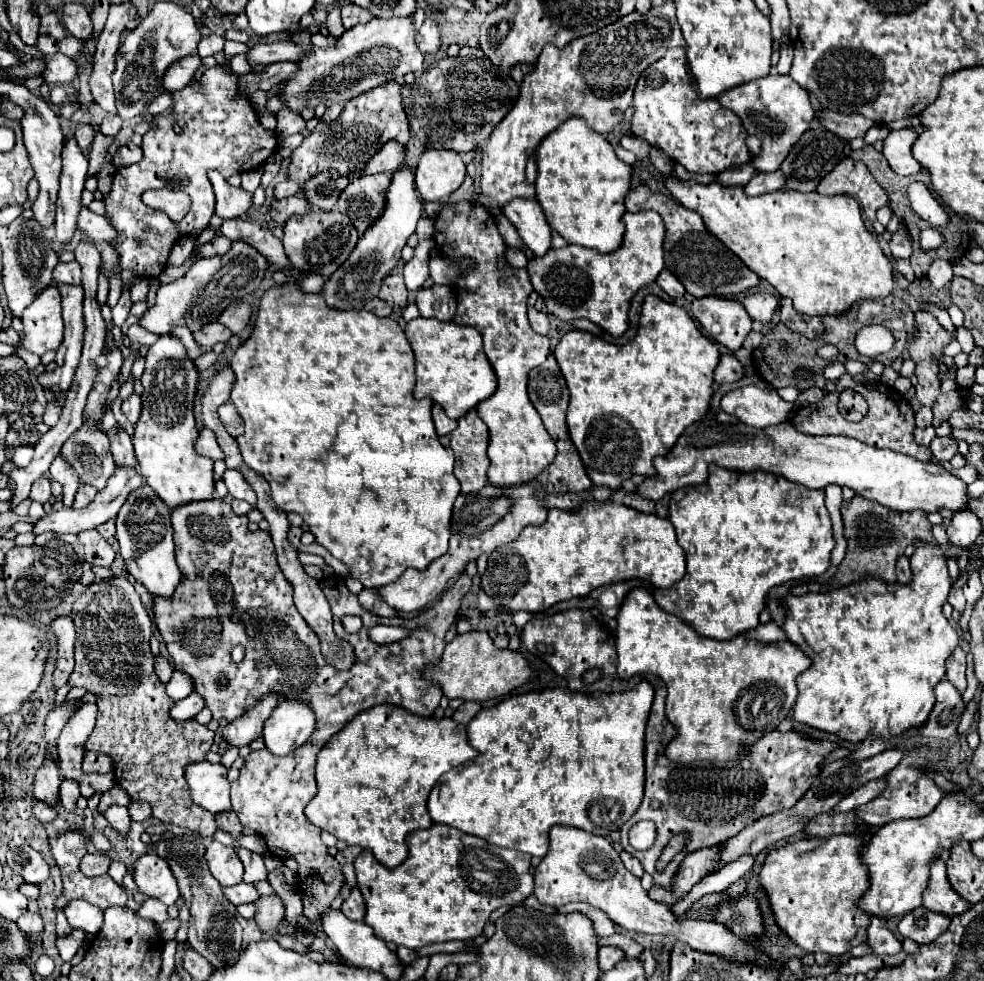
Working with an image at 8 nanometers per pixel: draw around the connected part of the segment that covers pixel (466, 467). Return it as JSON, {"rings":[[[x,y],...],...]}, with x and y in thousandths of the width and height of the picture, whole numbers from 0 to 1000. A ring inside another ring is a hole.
{"rings":[[[484,417],[465,427],[465,435],[451,448],[463,464],[461,484],[470,494],[470,503],[488,501],[496,486],[496,437],[484,423]]]}

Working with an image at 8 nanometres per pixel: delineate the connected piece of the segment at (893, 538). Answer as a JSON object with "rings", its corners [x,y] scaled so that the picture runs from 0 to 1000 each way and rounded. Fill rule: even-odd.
{"rings":[[[868,505],[864,511],[856,511],[856,529],[858,529],[858,547],[862,551],[860,568],[858,568],[858,580],[850,582],[850,590],[854,592],[852,598],[868,594],[874,588],[886,586],[894,588],[902,594],[911,592],[909,576],[911,570],[919,564],[919,560],[929,551],[935,549],[945,556],[953,556],[947,547],[947,535],[941,529],[939,521],[925,521],[925,523],[913,523],[904,521],[902,517],[896,517],[894,513],[876,509],[874,505]]]}

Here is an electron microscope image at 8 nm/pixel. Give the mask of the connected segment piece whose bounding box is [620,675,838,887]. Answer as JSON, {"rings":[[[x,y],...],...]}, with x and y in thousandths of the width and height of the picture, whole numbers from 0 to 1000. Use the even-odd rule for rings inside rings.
{"rings":[[[663,688],[661,694],[667,702],[667,710],[661,723],[659,739],[657,739],[657,802],[654,802],[654,814],[648,827],[638,835],[638,839],[630,845],[630,859],[634,867],[648,874],[654,888],[659,888],[667,902],[679,904],[683,892],[687,890],[691,878],[711,863],[722,863],[736,859],[740,853],[752,849],[758,841],[772,835],[774,831],[785,831],[793,825],[803,825],[815,810],[823,804],[827,790],[833,788],[839,770],[843,766],[852,764],[848,755],[841,753],[817,753],[811,745],[785,745],[778,747],[770,757],[764,759],[762,768],[754,776],[746,778],[683,778],[675,772],[675,761],[681,757],[681,753],[687,749],[683,737],[675,729],[675,715],[677,715],[677,700],[675,696]],[[772,788],[776,792],[776,800],[787,806],[772,806]],[[661,817],[671,817],[671,825],[663,827]],[[659,835],[667,841],[667,857],[657,867],[646,867],[638,859],[638,847],[644,839]],[[687,851],[699,851],[697,861],[691,870],[685,872],[685,876],[675,884],[675,888],[667,886],[667,880],[675,867],[675,863],[681,859],[681,853]]]}

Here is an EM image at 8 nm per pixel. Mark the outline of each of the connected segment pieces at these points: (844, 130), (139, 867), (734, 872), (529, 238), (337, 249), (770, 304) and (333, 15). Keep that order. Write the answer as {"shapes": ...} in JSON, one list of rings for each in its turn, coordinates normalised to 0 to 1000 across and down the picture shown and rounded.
{"shapes":[[[[839,111],[829,113],[829,123],[837,131],[846,134],[848,138],[852,138],[852,140],[856,140],[860,144],[866,144],[870,140],[878,140],[884,129],[894,127],[894,125],[888,125],[886,121],[880,121],[876,117],[858,117],[858,115],[839,113]]],[[[157,867],[144,872],[136,882],[136,898],[139,908],[136,908],[136,918],[142,923],[152,915],[163,916],[167,923],[177,923],[183,914],[179,896],[167,876],[163,876]]],[[[756,872],[756,874],[748,876],[746,880],[734,884],[728,892],[720,892],[717,896],[713,896],[711,900],[707,900],[707,902],[703,904],[703,908],[697,912],[697,916],[691,916],[691,918],[683,925],[683,931],[689,935],[689,933],[693,933],[705,918],[709,918],[713,912],[738,908],[746,898],[750,898],[758,888],[762,888],[764,880],[766,880],[766,874],[758,874],[758,872]]],[[[520,203],[520,207],[510,209],[510,217],[514,219],[514,223],[518,223],[518,227],[522,227],[526,240],[530,242],[530,246],[535,248],[535,252],[543,258],[543,260],[553,260],[559,254],[559,229],[555,227],[555,221],[547,209],[545,203]]],[[[313,215],[311,219],[299,219],[289,229],[289,254],[295,268],[307,278],[325,278],[329,282],[337,280],[358,258],[364,246],[364,235],[356,227],[356,221],[346,215]]],[[[770,297],[770,299],[762,299],[756,303],[756,313],[760,317],[760,321],[766,327],[772,329],[783,329],[785,327],[785,319],[791,313],[791,303],[780,299],[780,297]]],[[[346,5],[335,9],[331,23],[329,23],[329,30],[335,38],[346,38],[350,34],[350,28],[348,28],[348,21],[346,21]]]]}

